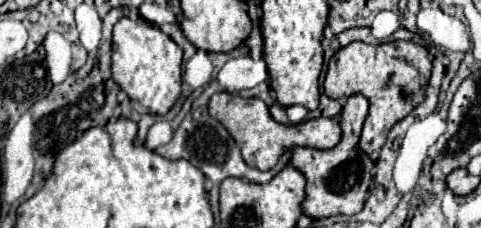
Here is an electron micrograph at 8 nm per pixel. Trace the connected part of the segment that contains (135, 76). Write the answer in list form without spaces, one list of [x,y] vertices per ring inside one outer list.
[[[120,18],[112,36],[112,76],[130,100],[140,102],[152,114],[166,114],[180,96],[182,52],[172,38],[144,20]]]

